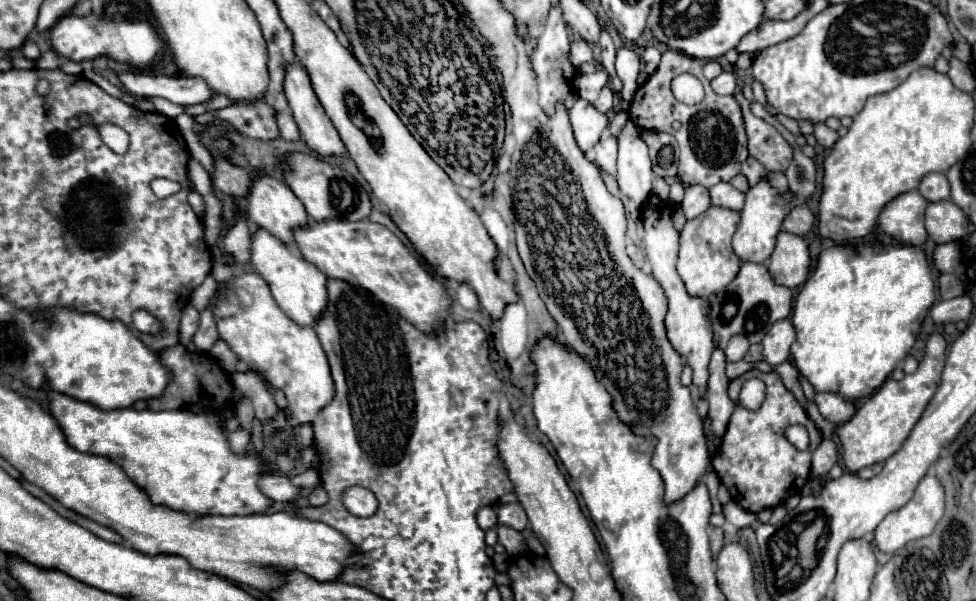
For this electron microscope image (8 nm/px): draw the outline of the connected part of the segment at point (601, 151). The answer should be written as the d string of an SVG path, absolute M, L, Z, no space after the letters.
M605 130L605 132L603 132L603 136L601 136L601 140L599 140L599 142L597 142L597 146L595 146L595 152L597 152L597 160L595 160L595 164L597 164L603 172L607 172L607 174L615 176L617 138L613 138L613 136Z

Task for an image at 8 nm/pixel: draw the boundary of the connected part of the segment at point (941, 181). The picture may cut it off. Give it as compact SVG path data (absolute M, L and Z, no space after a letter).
M927 174L919 184L919 192L929 202L947 200L949 198L949 184L947 184L945 174Z

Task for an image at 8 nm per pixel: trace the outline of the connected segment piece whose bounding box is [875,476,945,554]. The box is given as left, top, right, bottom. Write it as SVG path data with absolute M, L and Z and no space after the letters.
M925 476L925 478L917 484L913 498L911 498L903 508L899 508L897 512L891 512L891 514L875 528L875 544L877 544L877 548L879 548L881 552L893 554L893 552L897 552L899 548L903 548L905 544L929 536L929 534L933 532L935 524L937 524L937 522L941 520L941 516L943 516L943 504L945 504L945 492L943 492L941 482L939 482L935 476Z

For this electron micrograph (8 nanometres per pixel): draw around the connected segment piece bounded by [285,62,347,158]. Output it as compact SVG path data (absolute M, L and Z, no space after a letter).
M299 62L291 64L291 68L287 68L287 76L285 76L285 94L289 100L289 106L293 110L295 122L299 126L301 138L307 142L307 146L311 150L315 150L319 156L329 158L329 156L347 156L347 148L341 142L335 126L331 124L329 116L323 112L323 106L319 104L315 92L311 92L311 80L307 80L307 72L303 72L303 66Z

